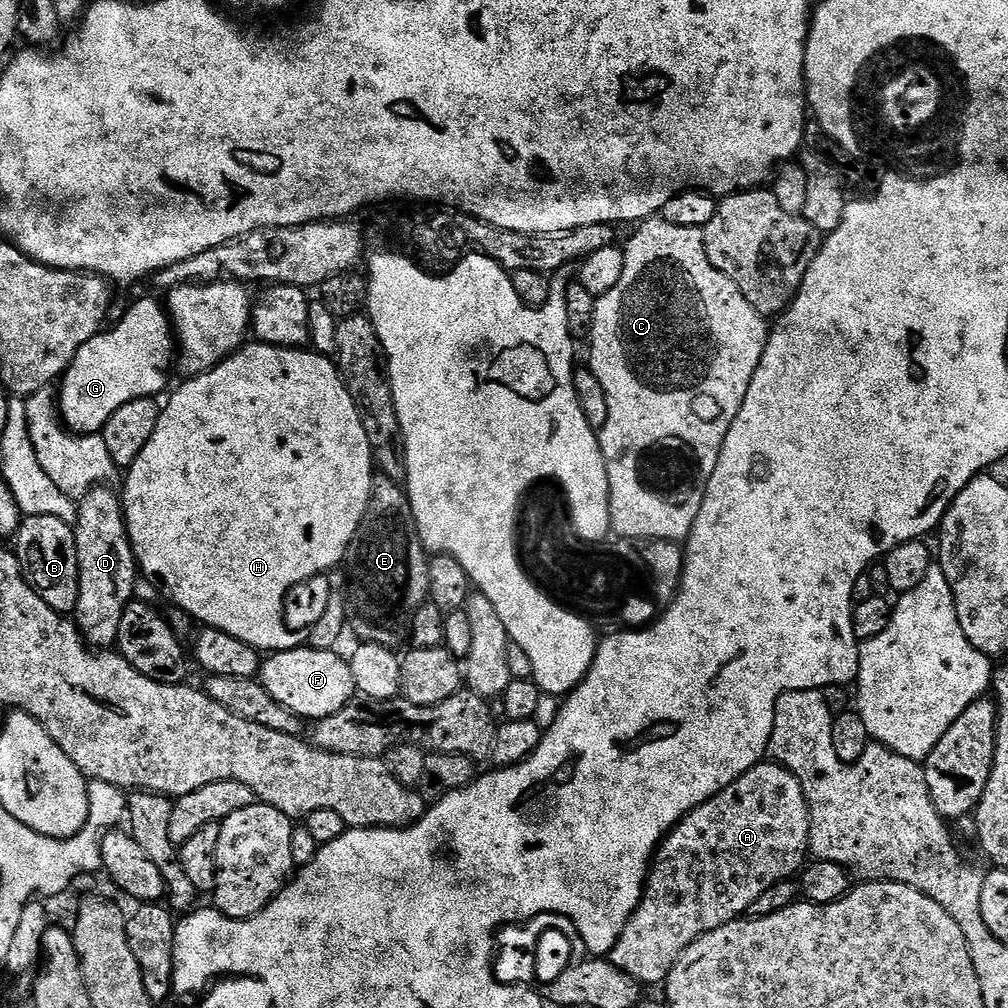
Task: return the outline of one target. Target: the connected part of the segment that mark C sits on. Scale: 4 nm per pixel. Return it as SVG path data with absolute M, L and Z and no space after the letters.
M649 218L643 221L637 228L640 229L629 238L628 244L625 243L623 245L626 270L622 270L622 278L618 281L618 286L614 286L614 290L610 290L605 296L597 299L594 326L592 327L590 337L592 345L588 348L588 360L586 360L586 364L587 367L592 369L594 378L598 378L598 382L602 382L602 390L606 390L606 406L610 406L610 415L606 417L606 426L599 429L598 439L600 441L600 449L604 455L604 465L608 468L608 501L610 502L610 518L612 519L611 531L613 533L617 532L615 534L617 537L624 537L626 539L674 540L684 542L687 541L688 535L692 532L694 522L698 518L698 510L702 510L704 486L710 482L710 474L714 474L714 466L718 466L718 454L722 454L722 442L726 442L726 434L730 434L730 426L734 422L734 418L738 418L738 410L742 410L742 402L746 402L746 390L750 390L750 378L754 378L754 370L758 370L758 362L762 362L762 354L766 350L770 324L765 317L758 314L758 310L754 310L754 306L750 306L750 302L746 302L742 290L738 290L736 283L730 278L726 278L726 274L719 272L710 262L710 258L706 258L704 233L701 229L674 226L674 222L666 222L662 218Z

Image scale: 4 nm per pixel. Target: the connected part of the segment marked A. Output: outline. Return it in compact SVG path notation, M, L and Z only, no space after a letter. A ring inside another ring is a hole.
M761 762L755 764L749 772L739 776L736 783L726 786L726 790L722 790L717 796L711 796L706 802L702 802L702 806L698 806L693 812L683 816L676 823L676 827L664 837L660 847L656 849L655 856L650 861L648 879L644 882L644 897L641 898L640 905L636 907L636 912L630 918L630 922L626 922L626 930L622 930L618 942L612 947L610 959L613 966L626 974L630 974L630 978L634 978L642 986L648 986L648 984L663 985L667 981L670 970L674 970L674 966L679 962L681 954L694 941L702 938L702 934L718 930L718 926L726 926L731 920L741 919L745 913L752 909L754 902L758 902L758 898L762 898L762 894L766 894L766 890L770 890L770 886L783 880L793 879L805 867L806 859L804 860L804 856L809 855L809 838L810 814L808 813L806 794L802 790L802 782L798 782L798 778L789 768L784 768L778 763Z

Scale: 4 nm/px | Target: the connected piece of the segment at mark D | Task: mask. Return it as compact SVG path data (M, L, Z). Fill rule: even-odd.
M97 486L79 497L74 525L80 579L74 619L81 636L96 650L108 650L115 645L122 614L136 595L138 579L136 556L132 553L128 524L124 520L124 505L121 497L110 489Z

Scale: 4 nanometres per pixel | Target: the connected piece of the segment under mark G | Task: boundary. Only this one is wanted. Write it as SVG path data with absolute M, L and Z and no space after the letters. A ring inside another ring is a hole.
M140 300L129 307L125 317L107 330L97 332L78 354L74 354L72 364L64 371L58 384L58 407L67 427L77 434L96 434L103 429L104 423L126 402L134 398L156 398L168 384L168 367L174 364L174 333L172 322L165 305L156 300Z

